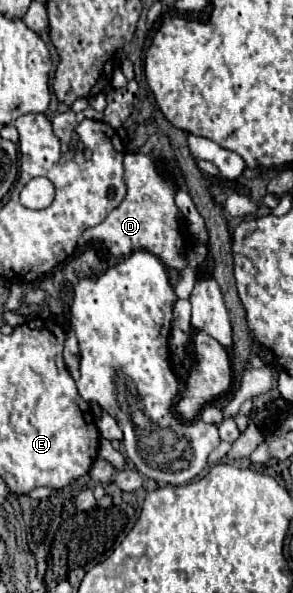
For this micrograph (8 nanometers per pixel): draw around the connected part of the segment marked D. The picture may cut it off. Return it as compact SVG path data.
M125 154L125 186L127 194L123 202L97 226L85 230L79 238L79 248L91 242L103 242L105 248L115 258L127 258L135 250L147 250L155 254L163 264L175 270L183 270L185 266L185 238L179 230L181 212L175 206L175 188L169 180L161 178L157 172L157 164L149 154Z

